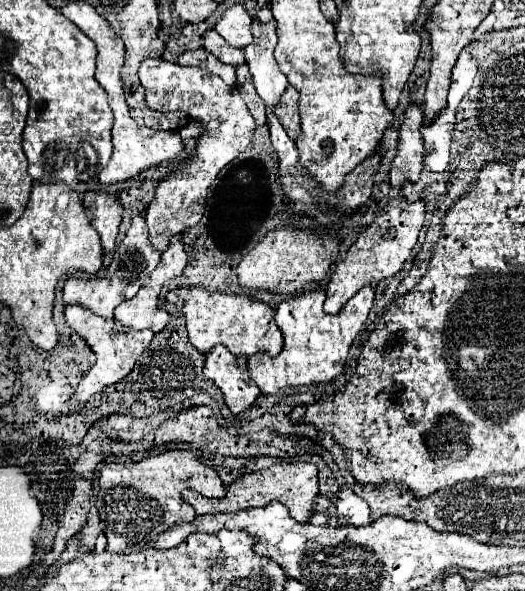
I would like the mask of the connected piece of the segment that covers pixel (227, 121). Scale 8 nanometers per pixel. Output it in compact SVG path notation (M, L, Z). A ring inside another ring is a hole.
M143 60L139 68L139 80L147 94L147 106L161 112L187 112L195 120L205 124L205 134L197 140L197 150L181 162L179 172L169 174L155 190L153 202L149 202L145 220L149 228L149 242L153 250L165 252L169 246L169 238L181 234L185 228L195 226L205 210L207 188L217 178L221 168L237 158L249 144L255 132L255 120L249 114L239 90L235 86L227 86L219 80L219 76L201 70L179 66L175 62L159 60Z

